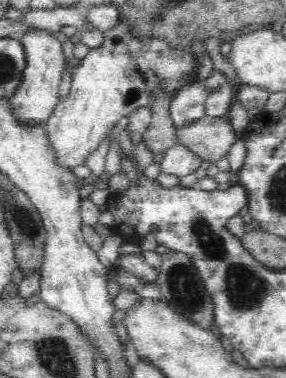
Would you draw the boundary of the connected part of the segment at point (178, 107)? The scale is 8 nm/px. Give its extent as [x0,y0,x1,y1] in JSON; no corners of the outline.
[170,79,209,131]

